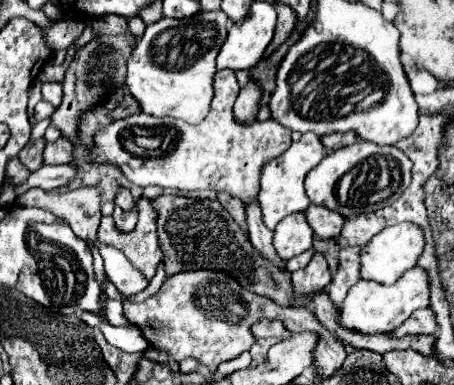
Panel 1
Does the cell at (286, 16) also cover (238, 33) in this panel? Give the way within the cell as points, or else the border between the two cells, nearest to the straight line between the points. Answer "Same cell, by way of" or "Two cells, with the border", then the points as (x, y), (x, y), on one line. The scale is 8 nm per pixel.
Two cells, with the border (263, 58), (265, 50), (268, 48), (270, 41), (272, 41), (273, 39), (275, 26), (277, 23), (277, 11), (273, 3)

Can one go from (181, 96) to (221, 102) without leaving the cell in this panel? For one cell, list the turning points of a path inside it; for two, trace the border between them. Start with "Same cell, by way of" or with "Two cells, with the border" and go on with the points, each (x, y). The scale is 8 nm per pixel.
Two cells, with the border (141, 112), (147, 113), (152, 117), (173, 117), (191, 124), (200, 123), (208, 114), (212, 102), (212, 85), (217, 71)

